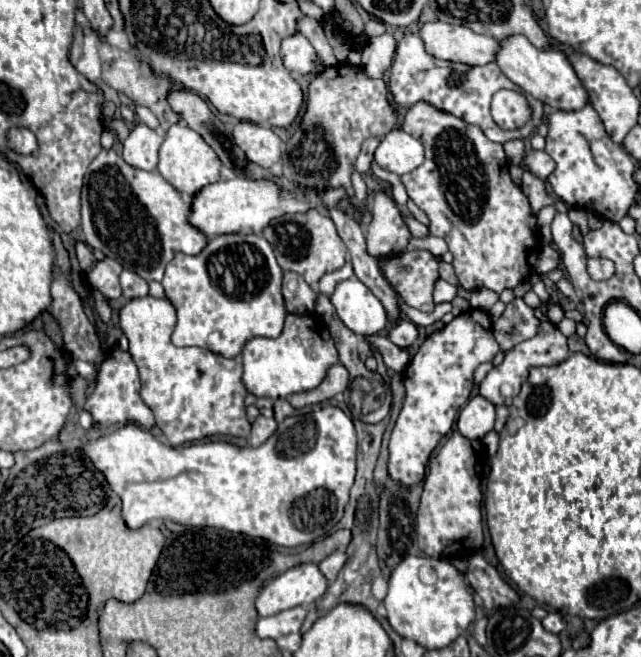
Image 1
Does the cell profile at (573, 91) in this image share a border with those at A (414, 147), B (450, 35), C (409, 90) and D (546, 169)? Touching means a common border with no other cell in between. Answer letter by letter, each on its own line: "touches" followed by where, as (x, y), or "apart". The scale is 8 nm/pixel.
A: apart
B: touches (497, 52)
C: touches (509, 77)
D: apart

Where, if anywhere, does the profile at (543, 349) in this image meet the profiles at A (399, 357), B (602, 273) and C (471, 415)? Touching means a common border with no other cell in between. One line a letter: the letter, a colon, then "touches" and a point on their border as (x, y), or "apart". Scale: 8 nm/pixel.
A: apart
B: apart
C: touches (485, 398)

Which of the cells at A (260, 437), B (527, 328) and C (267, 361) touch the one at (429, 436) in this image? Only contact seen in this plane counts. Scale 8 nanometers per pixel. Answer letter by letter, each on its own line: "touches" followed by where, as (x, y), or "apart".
A: apart
B: touches (494, 336)
C: apart

